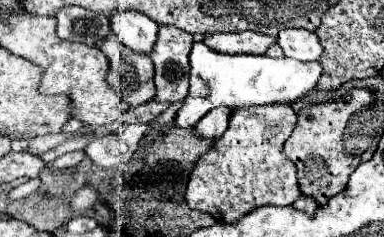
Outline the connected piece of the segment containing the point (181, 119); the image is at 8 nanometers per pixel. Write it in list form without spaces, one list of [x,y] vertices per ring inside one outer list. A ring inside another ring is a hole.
[[[194,42],[190,52],[190,90],[184,98],[182,108],[176,112],[178,128],[196,126],[206,112],[216,106],[266,106],[266,104],[288,104],[304,98],[318,86],[322,78],[320,62],[300,62],[294,58],[268,58],[268,56],[250,56],[250,54],[216,54],[202,42]]]

